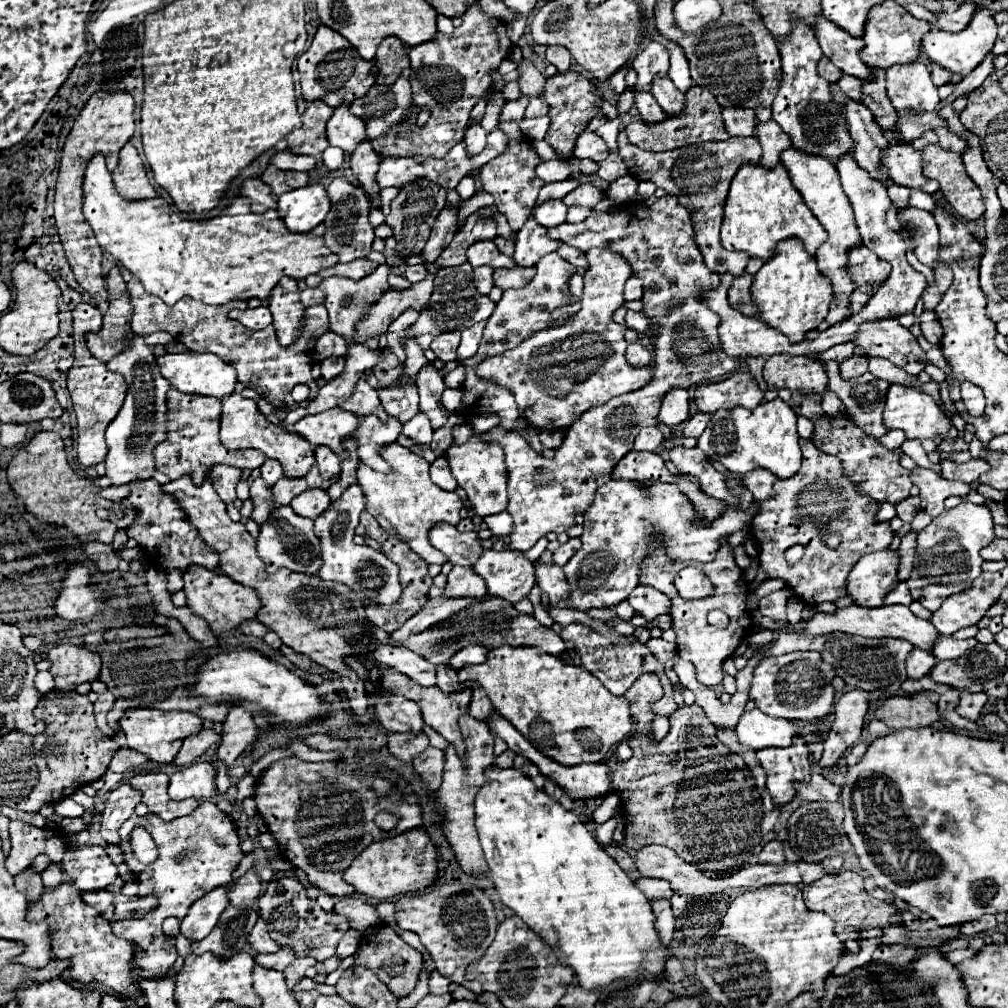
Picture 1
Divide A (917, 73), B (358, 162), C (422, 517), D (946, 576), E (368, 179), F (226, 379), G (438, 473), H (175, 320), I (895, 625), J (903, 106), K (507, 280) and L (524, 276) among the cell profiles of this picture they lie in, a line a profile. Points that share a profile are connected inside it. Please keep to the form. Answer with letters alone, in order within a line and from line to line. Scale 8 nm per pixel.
A J
B E
C
D
F
G
H
I
K L

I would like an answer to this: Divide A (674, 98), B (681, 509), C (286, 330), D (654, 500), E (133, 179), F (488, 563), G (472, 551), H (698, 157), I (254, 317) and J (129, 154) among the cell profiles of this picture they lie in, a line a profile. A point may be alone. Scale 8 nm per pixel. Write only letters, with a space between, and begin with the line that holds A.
A
B D
C
E J
F
G
H
I

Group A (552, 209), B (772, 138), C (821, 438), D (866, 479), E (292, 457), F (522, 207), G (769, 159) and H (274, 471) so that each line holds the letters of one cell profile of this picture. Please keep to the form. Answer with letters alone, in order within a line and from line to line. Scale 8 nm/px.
A
B G
C D
E
F
H

